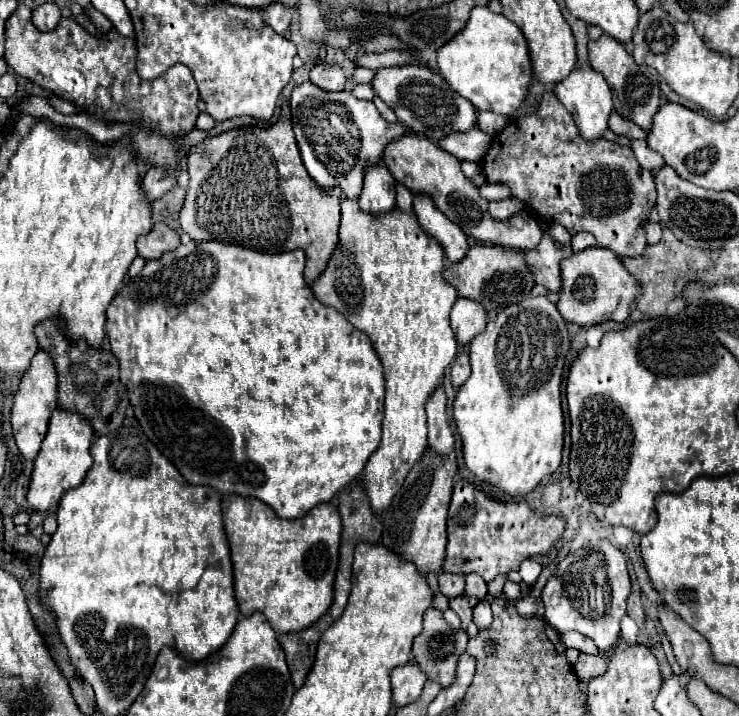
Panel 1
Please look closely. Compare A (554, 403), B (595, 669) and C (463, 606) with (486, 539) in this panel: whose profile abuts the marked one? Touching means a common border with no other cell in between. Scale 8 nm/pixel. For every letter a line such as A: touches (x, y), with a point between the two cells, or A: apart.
A: touches (497, 496)
B: apart
C: apart

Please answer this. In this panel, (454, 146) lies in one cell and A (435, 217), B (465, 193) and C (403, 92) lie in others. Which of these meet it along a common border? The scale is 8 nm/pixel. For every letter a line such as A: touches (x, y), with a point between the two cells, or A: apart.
A: apart
B: touches (449, 153)
C: touches (456, 132)

